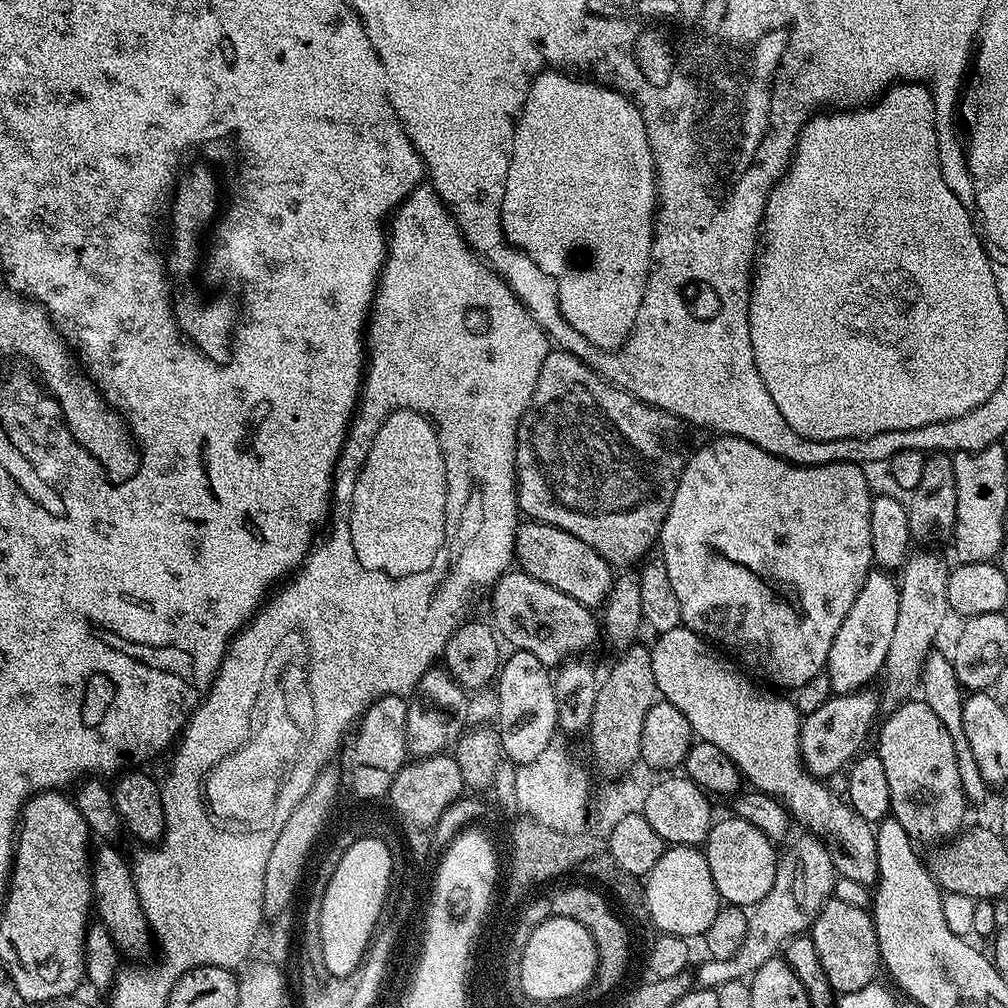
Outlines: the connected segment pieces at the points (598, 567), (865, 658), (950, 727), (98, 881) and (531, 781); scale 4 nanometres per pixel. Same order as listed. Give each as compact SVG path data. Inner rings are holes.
M524 522L516 529L515 563L519 571L538 578L538 582L546 582L546 586L554 586L554 590L562 590L562 594L570 594L578 602L593 610L599 609L608 599L614 581L612 565L598 554L582 538L574 538L566 530L558 526L539 522Z
M872 570L850 606L850 614L842 618L838 634L830 646L826 665L826 675L832 683L833 693L859 692L867 689L872 679L877 679L886 662L886 653L890 651L890 641L894 639L894 626L898 622L898 598L900 586L895 575L884 570Z
M939 650L928 653L926 662L920 671L918 692L924 704L930 706L930 710L934 710L938 722L942 722L942 726L946 726L946 734L950 734L950 742L954 742L954 758L958 761L958 779L962 782L965 801L969 805L986 803L988 795L990 795L990 789L978 770L978 762L970 751L970 741L966 739L966 729L962 726L962 706L964 705L966 692L955 676L951 659L945 653L944 656Z
M100 846L92 856L92 898L95 915L100 915L99 923L110 930L117 949L125 957L144 956L148 947L153 947L154 937L148 926L148 919L140 905L136 883L132 877L129 857L124 857L116 846ZM128 955L128 956L127 956Z
M553 744L542 750L532 762L521 764L516 769L517 813L556 831L576 830L578 812L589 808L591 803L587 778L578 774L576 765L562 758L565 754L559 744Z

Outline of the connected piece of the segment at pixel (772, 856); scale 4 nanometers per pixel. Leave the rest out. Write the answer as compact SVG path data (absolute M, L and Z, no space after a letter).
M731 818L717 819L708 832L708 839L702 851L708 859L710 874L718 890L721 901L728 906L751 906L762 898L774 886L774 874L778 863L778 852L775 852L773 841L762 834L748 820Z

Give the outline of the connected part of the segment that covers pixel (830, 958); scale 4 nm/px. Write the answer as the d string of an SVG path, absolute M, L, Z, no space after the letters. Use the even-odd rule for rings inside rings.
M829 898L812 921L810 935L833 993L843 994L860 990L877 979L876 971L879 973L882 968L878 934L871 911L867 907L859 908L848 902Z

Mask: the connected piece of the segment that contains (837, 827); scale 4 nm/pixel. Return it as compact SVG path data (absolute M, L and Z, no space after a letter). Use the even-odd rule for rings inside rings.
M683 626L666 630L655 637L656 645L651 645L652 665L656 691L663 699L669 700L690 722L693 733L700 740L710 742L726 754L738 766L741 777L748 780L757 792L774 796L797 821L805 824L811 835L821 837L828 848L837 873L846 879L853 879L865 886L875 885L878 876L878 846L876 845L876 828L873 821L862 818L847 802L847 799L835 796L827 788L823 779L817 778L805 770L804 761L800 758L800 722L802 714L787 695L771 696L760 688L755 688L739 667L731 668L715 647L703 636Z

